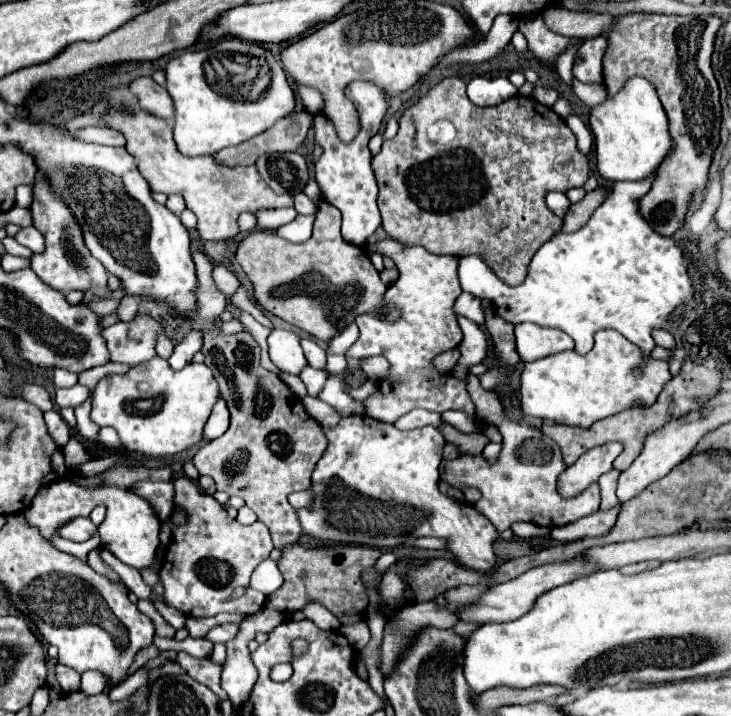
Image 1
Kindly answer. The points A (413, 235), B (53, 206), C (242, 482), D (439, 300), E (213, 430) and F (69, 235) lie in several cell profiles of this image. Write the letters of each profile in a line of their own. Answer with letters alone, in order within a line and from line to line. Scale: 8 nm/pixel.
A
B F
C
D
E

